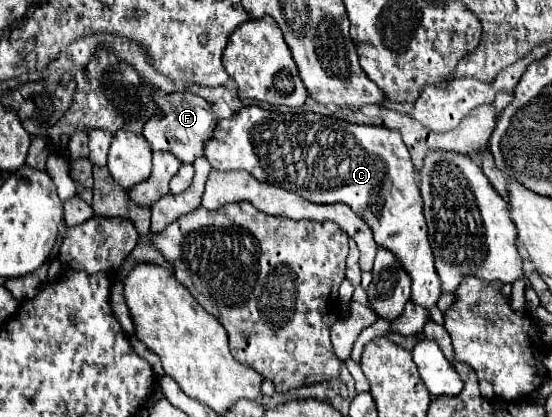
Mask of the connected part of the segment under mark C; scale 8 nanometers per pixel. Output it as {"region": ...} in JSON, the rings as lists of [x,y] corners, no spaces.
{"region":[[[244,106],[230,118],[218,122],[212,140],[206,142],[204,156],[216,170],[222,170],[222,172],[244,170],[260,182],[270,182],[310,202],[348,204],[372,228],[376,244],[382,248],[388,248],[400,258],[402,266],[412,278],[414,304],[424,306],[424,308],[436,306],[438,298],[442,296],[440,278],[436,274],[434,256],[432,256],[430,242],[428,242],[426,220],[422,214],[422,196],[416,184],[418,182],[416,170],[414,170],[414,164],[410,162],[410,154],[398,130],[390,130],[384,126],[372,126],[372,124],[352,124],[352,122],[336,120],[336,118],[330,118],[330,126],[326,126],[324,118],[314,112],[282,114],[282,112],[264,110],[260,106]]]}

